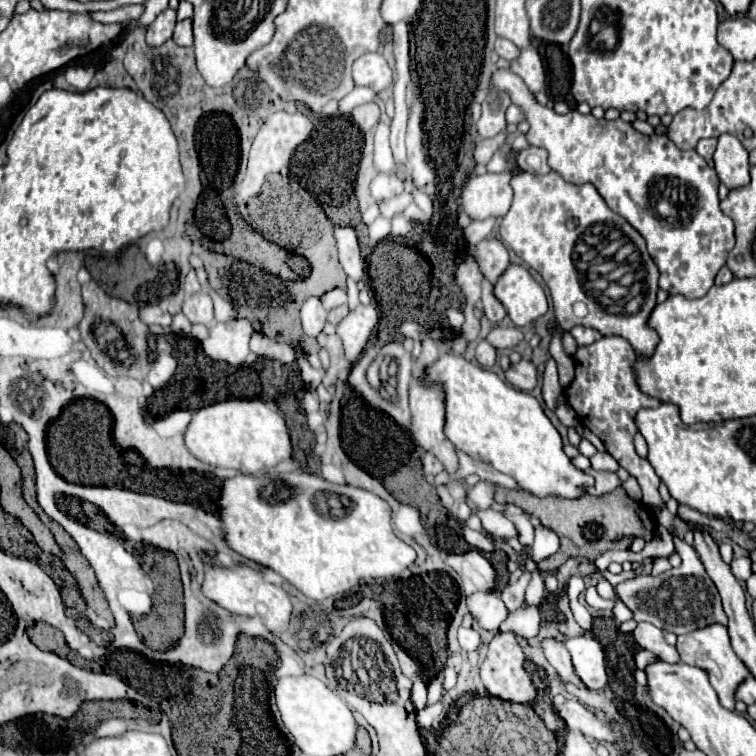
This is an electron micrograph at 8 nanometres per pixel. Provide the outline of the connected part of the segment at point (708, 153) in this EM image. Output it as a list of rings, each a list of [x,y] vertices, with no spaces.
[[[702,138],[702,140],[698,142],[698,146],[696,146],[696,152],[698,152],[702,158],[706,158],[706,160],[712,160],[714,150],[716,150],[716,140],[714,140],[714,138]]]

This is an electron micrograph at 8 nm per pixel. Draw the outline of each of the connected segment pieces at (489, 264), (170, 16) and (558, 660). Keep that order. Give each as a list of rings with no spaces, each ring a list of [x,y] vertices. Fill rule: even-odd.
[[[496,238],[472,244],[468,248],[468,252],[470,252],[470,256],[476,258],[476,262],[478,262],[478,266],[480,266],[480,270],[488,282],[494,282],[510,264],[508,250]]]
[[[166,8],[162,10],[156,20],[148,26],[148,34],[146,34],[146,42],[150,46],[160,46],[164,44],[168,38],[172,38],[172,30],[176,24],[176,10]]]
[[[552,636],[544,638],[544,640],[542,640],[542,650],[544,650],[546,660],[556,668],[556,672],[558,672],[564,680],[574,682],[574,684],[578,684],[578,686],[584,686],[584,684],[574,676],[574,668],[572,668],[572,664],[570,664],[570,654],[568,654],[568,650],[564,648],[564,644],[562,644],[558,638],[552,638]]]

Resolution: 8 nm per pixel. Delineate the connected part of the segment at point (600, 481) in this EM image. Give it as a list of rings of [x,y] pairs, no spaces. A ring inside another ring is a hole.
[[[588,468],[586,474],[594,476],[594,480],[596,480],[594,486],[588,488],[588,494],[592,494],[592,496],[608,494],[608,492],[612,492],[614,488],[618,488],[618,486],[622,484],[616,472],[606,472],[606,470],[594,470],[594,468]]]

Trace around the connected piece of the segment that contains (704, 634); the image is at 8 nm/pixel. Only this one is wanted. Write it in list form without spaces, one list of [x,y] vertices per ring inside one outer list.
[[[712,624],[712,626],[706,626],[702,630],[694,630],[690,634],[682,634],[682,636],[678,636],[676,650],[680,652],[682,662],[700,666],[700,668],[704,668],[708,672],[710,684],[716,690],[716,694],[720,698],[720,704],[724,708],[728,708],[728,710],[734,710],[736,688],[750,676],[750,670],[746,668],[746,664],[742,664],[742,660],[732,650],[728,630],[722,624]]]

